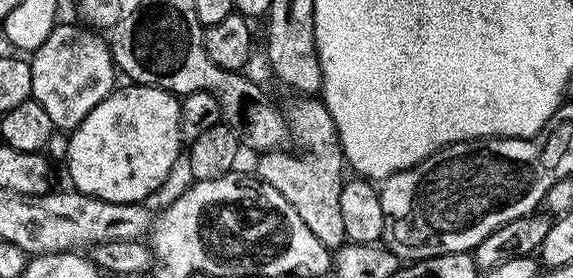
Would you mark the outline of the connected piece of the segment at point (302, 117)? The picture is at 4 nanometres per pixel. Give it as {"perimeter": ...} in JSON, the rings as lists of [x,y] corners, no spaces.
{"perimeter":[[[298,98],[284,115],[290,126],[290,135],[306,152],[290,152],[291,150],[275,150],[263,152],[257,157],[257,175],[264,182],[276,186],[288,202],[292,202],[292,210],[300,214],[304,226],[320,238],[323,249],[337,250],[347,243],[344,234],[344,218],[340,218],[340,194],[344,183],[342,168],[344,157],[342,145],[338,143],[338,131],[332,114],[325,103],[318,98]]]}

